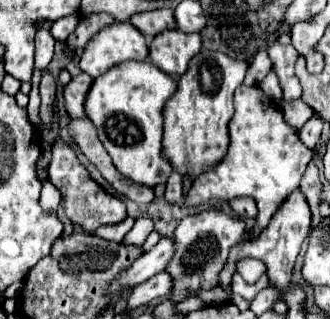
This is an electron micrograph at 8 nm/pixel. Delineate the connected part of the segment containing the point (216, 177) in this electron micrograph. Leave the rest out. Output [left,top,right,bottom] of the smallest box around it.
[194,86,312,238]

